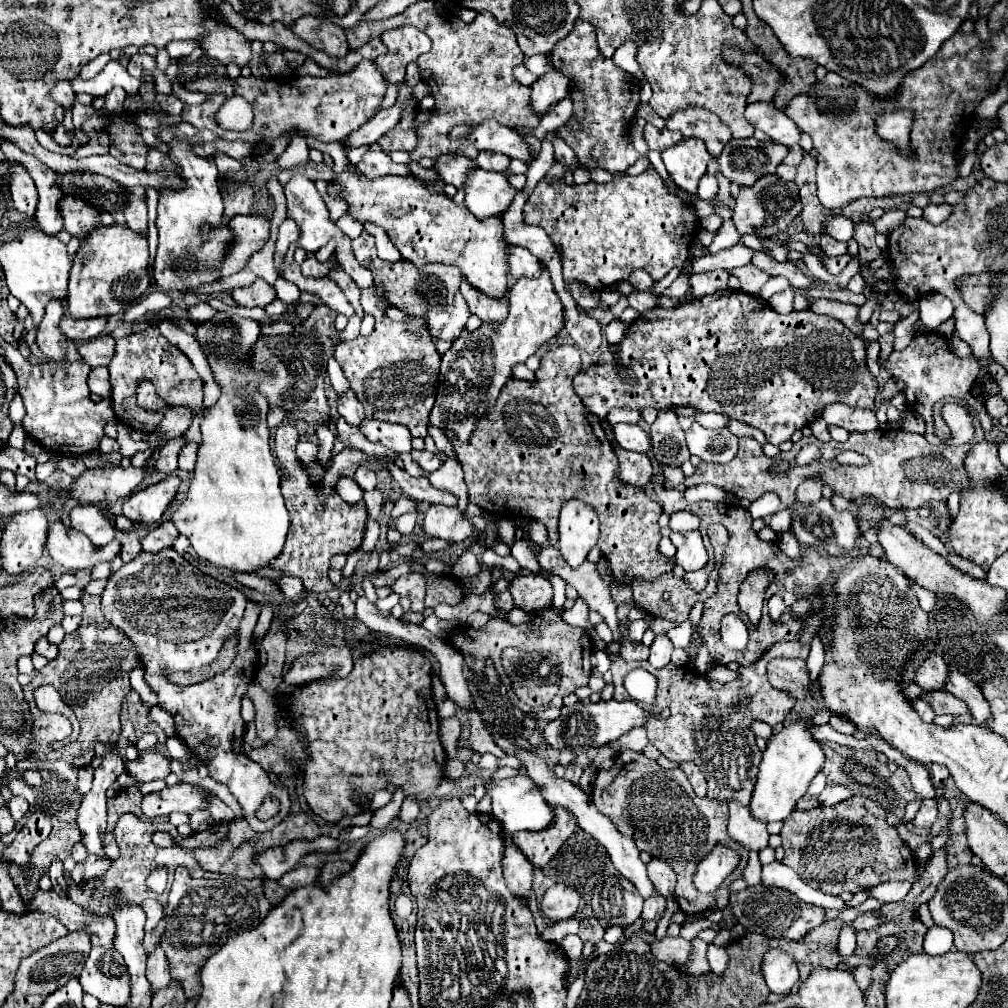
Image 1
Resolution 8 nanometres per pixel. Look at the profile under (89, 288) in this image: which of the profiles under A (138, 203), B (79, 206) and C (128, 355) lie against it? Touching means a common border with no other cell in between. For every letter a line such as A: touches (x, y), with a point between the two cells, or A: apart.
A: touches (136, 231)
B: touches (91, 232)
C: apart

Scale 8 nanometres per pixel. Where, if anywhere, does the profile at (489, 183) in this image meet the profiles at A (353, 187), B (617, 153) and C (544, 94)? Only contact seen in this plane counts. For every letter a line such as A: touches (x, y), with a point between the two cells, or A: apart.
A: touches (476, 217)
B: apart
C: apart

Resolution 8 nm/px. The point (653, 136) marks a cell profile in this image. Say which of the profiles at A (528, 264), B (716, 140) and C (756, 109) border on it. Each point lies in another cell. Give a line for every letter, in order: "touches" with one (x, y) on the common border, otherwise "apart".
A: apart
B: touches (675, 131)
C: apart

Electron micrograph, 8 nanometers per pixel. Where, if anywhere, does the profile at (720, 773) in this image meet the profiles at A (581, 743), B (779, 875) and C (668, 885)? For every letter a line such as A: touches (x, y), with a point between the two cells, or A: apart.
A: touches (647, 719)
B: apart
C: apart

